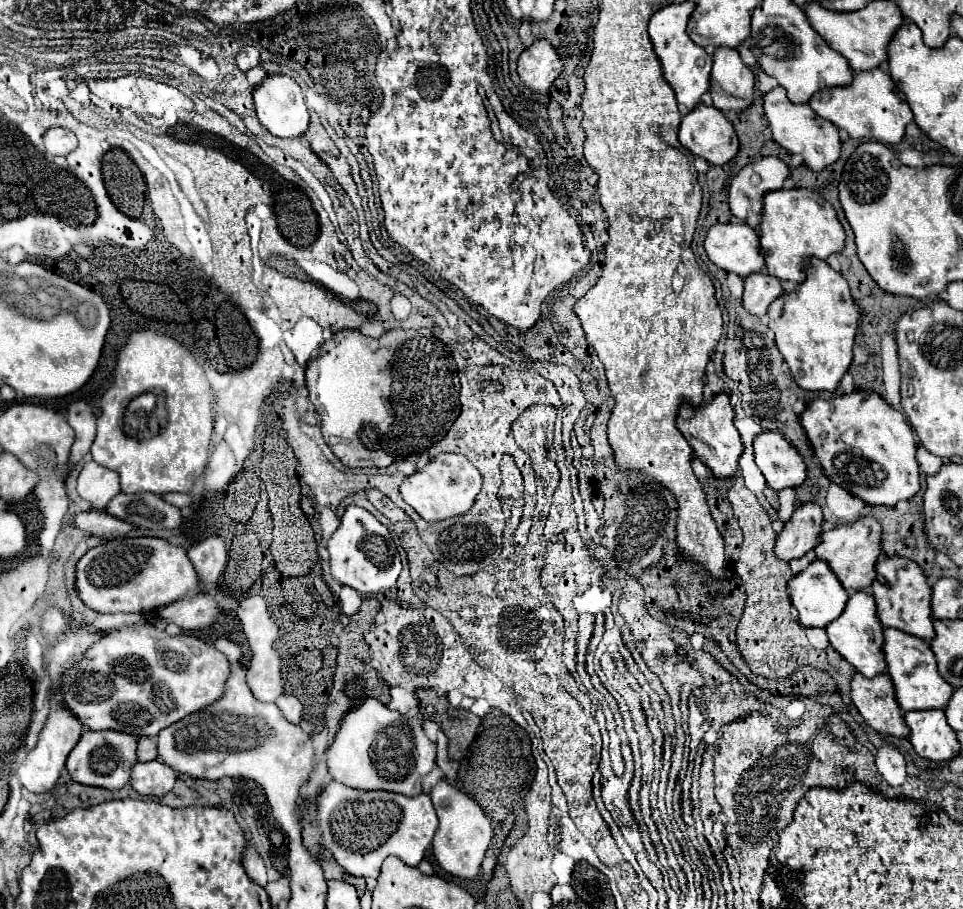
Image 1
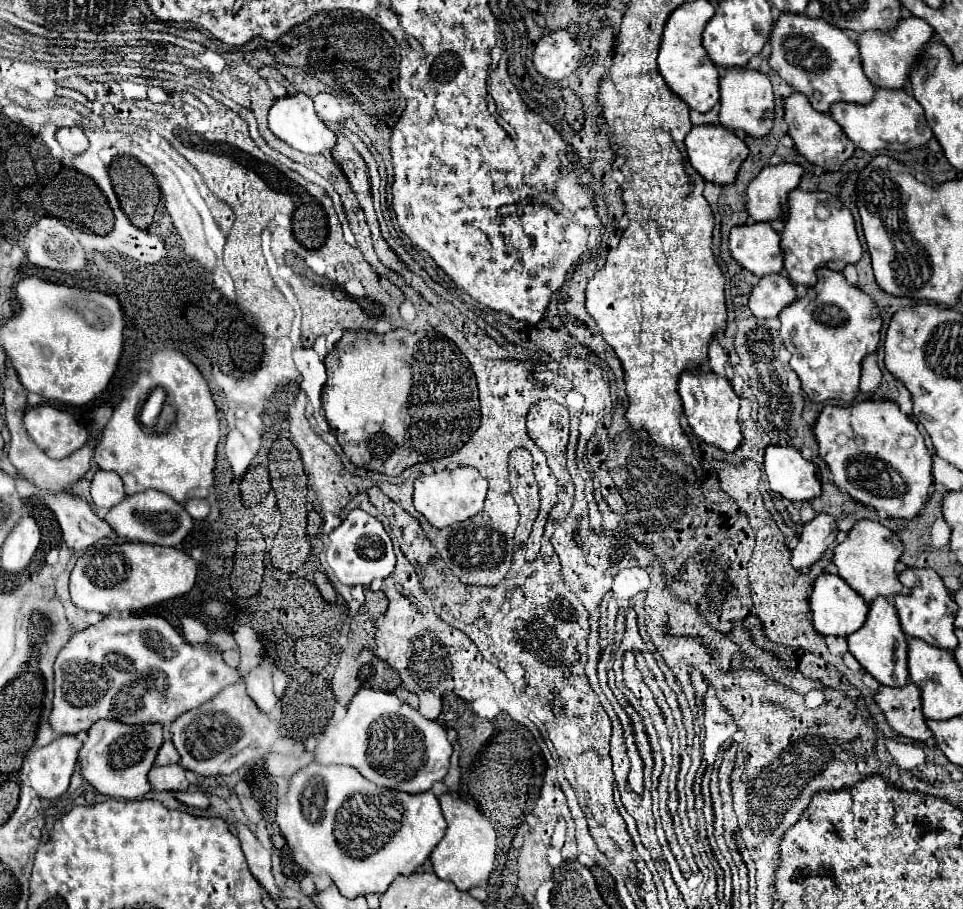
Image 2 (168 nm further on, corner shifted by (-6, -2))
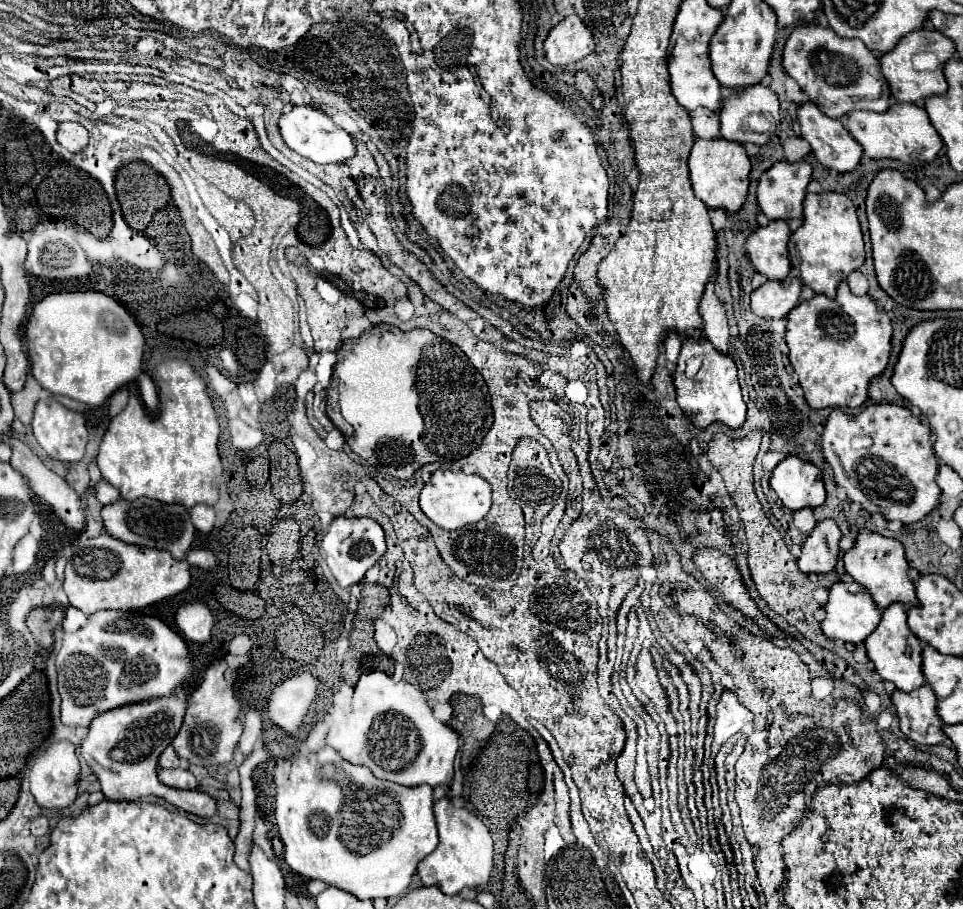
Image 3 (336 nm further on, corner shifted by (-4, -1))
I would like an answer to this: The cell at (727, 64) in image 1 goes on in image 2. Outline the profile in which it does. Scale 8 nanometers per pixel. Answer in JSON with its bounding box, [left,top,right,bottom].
[720,69,774,137]

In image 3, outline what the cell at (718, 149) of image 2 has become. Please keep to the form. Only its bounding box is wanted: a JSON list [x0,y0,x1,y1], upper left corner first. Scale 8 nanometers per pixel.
[690,138,750,214]

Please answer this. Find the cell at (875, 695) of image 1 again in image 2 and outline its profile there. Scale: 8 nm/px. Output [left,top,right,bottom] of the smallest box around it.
[874,683,932,743]

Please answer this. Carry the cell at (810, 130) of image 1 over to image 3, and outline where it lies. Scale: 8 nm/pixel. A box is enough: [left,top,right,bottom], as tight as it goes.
[798,102,864,172]

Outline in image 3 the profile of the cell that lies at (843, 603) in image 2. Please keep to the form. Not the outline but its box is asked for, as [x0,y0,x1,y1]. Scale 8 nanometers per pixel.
[822,582,882,644]

